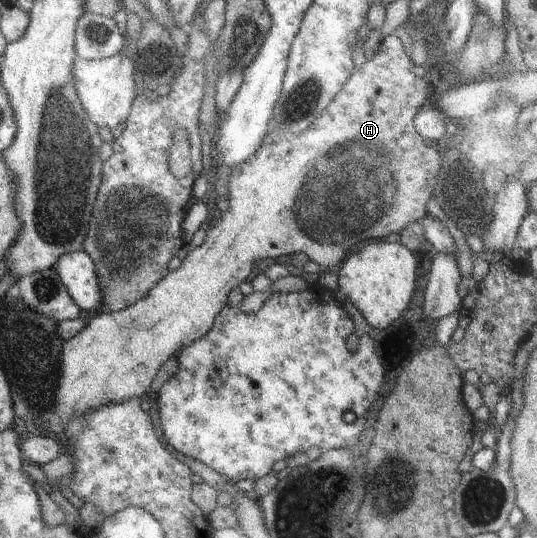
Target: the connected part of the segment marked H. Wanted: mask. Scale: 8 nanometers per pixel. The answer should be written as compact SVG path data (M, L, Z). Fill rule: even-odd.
M390 34L382 38L380 50L368 60L360 68L354 68L350 78L346 80L346 84L340 88L338 94L334 94L334 98L330 100L330 104L326 106L324 112L318 114L318 118L314 120L314 124L310 124L304 132L284 133L284 132L268 132L262 140L262 146L258 148L258 154L252 156L252 160L248 160L246 164L238 166L232 171L230 181L226 187L226 200L228 200L227 209L222 212L222 216L216 220L211 226L205 227L206 238L204 242L195 248L187 248L187 255L182 260L180 266L176 270L170 270L157 284L154 284L146 296L142 300L136 300L134 304L116 310L115 312L102 312L102 314L92 318L76 336L64 341L64 354L62 354L62 376L60 376L58 392L54 394L54 408L50 412L46 412L46 416L40 416L38 422L34 422L37 428L44 434L55 434L57 437L64 435L66 424L76 418L82 416L94 408L100 408L108 402L116 402L122 404L130 398L146 399L150 395L150 389L156 374L160 371L162 364L166 360L176 358L178 352L192 344L194 340L206 337L206 334L214 326L214 322L222 308L229 303L229 293L234 288L240 287L241 283L246 282L250 273L256 265L262 266L264 260L280 258L280 256L290 256L302 252L302 256L308 256L310 261L318 266L318 275L326 273L336 273L338 268L346 262L346 258L358 249L362 249L367 242L387 241L390 234L400 234L408 224L421 221L427 216L427 205L432 198L434 184L436 184L436 176L441 166L442 156L437 148L426 145L426 140L420 136L420 132L415 128L414 118L416 112L428 104L431 96L433 82L428 76L417 77L413 71L414 64L406 54L403 42L397 38L395 34Z

